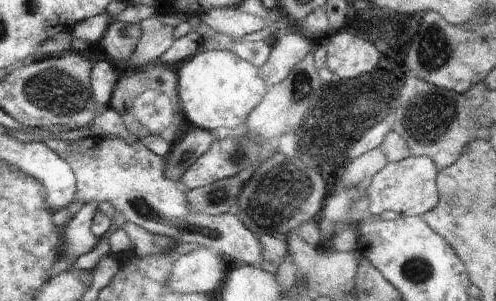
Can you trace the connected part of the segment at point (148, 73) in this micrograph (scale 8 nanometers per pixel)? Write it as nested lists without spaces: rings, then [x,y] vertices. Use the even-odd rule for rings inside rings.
[[[159,62],[133,72],[123,72],[112,93],[109,106],[120,115],[125,129],[131,135],[143,139],[144,135],[138,135],[138,123],[132,114],[132,101],[145,90],[156,90],[178,102],[177,78],[175,68],[169,68]]]

